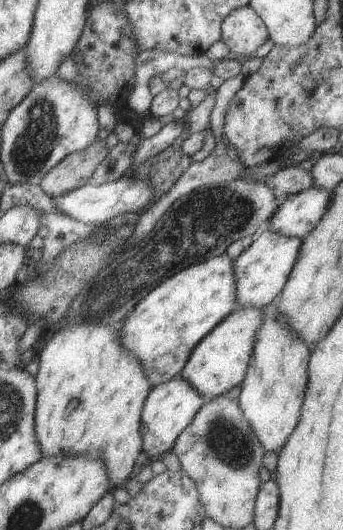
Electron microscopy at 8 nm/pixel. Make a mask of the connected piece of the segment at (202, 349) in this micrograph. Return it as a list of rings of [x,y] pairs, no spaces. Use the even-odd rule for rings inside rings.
[[[238,306],[219,320],[206,336],[203,336],[187,356],[180,378],[184,379],[200,396],[224,395],[244,378],[251,360],[255,334],[261,325],[263,311],[254,307]]]

